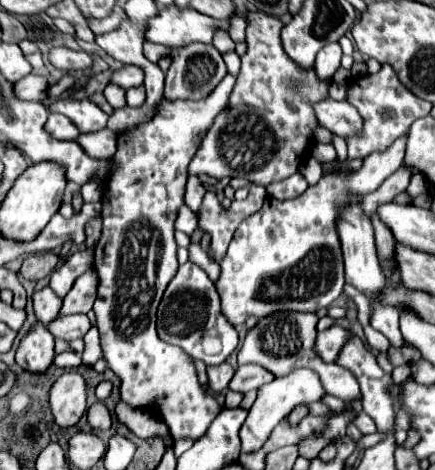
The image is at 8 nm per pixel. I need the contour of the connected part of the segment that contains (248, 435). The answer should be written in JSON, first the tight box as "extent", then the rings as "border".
{"extent":[241,369,323,453],"border":[[[297,369],[293,371],[291,375],[287,377],[277,377],[273,379],[271,383],[263,385],[259,389],[259,395],[257,395],[257,401],[253,403],[253,407],[249,409],[249,417],[247,421],[243,423],[241,427],[241,453],[255,453],[259,451],[265,441],[269,439],[271,431],[275,429],[275,425],[289,413],[293,411],[295,405],[299,403],[313,403],[313,401],[319,401],[323,397],[323,387],[319,383],[319,377],[317,373],[313,373],[311,369]]]}

